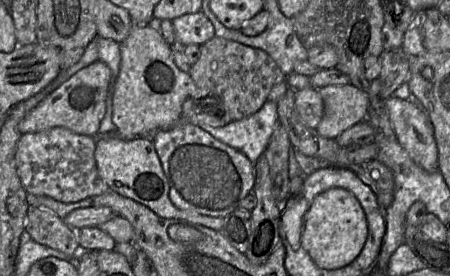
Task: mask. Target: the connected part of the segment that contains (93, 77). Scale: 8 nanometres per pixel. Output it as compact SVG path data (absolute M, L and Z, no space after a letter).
M100 60L82 68L46 96L23 118L19 124L21 135L64 127L77 134L97 137L100 122L105 115L110 79L109 67Z

